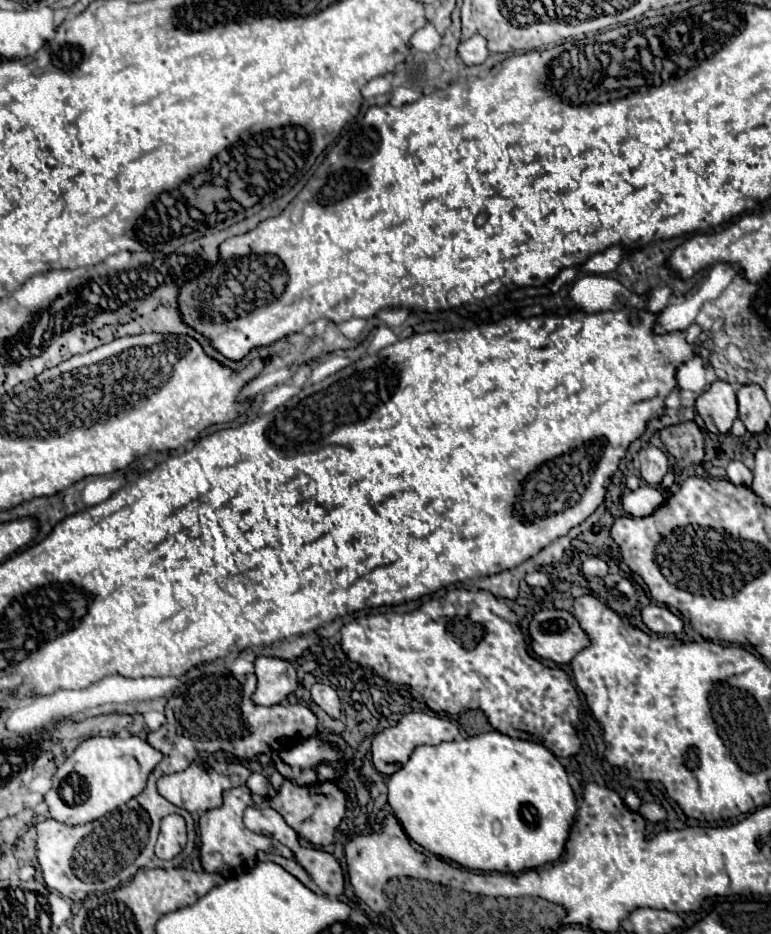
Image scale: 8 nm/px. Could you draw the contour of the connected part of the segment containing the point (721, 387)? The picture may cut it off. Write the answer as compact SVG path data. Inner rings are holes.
M714 380L710 388L696 398L696 410L710 432L726 434L738 416L734 386L722 380Z

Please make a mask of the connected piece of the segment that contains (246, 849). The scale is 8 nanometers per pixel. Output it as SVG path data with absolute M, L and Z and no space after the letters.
M238 786L238 788L230 788L224 792L224 804L220 808L208 810L198 826L200 826L200 860L206 872L216 872L224 878L236 878L240 874L246 874L248 870L252 870L256 866L256 852L268 852L268 854L280 854L284 858L292 856L292 850L282 846L280 842L268 838L268 836L258 836L254 832L250 832L248 828L244 830L244 822L242 822L242 812L244 808L254 806L252 798L250 798L250 790L246 786Z

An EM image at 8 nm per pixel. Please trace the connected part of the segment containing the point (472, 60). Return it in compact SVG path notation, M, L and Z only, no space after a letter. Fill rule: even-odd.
M474 34L472 38L460 42L458 46L458 56L466 66L474 66L474 64L482 64L488 58L488 48L486 48L486 38Z

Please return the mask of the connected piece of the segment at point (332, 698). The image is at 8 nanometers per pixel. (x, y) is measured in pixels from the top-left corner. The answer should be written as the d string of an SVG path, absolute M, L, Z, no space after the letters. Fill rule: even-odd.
M314 684L312 686L312 700L328 712L328 716L332 718L340 718L340 698L336 694L334 688L326 686L326 684Z

